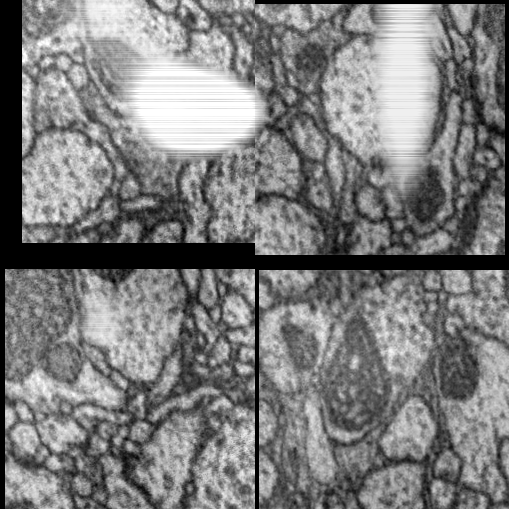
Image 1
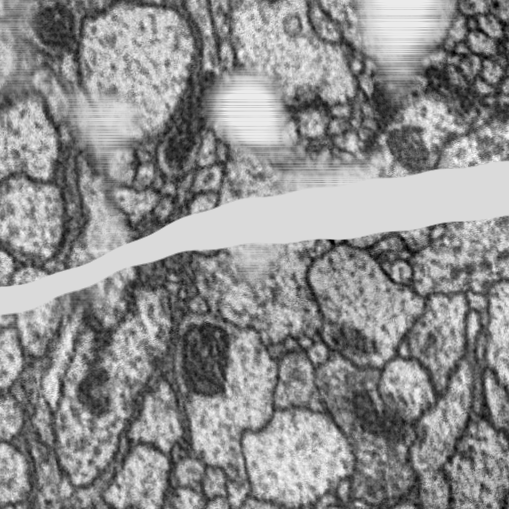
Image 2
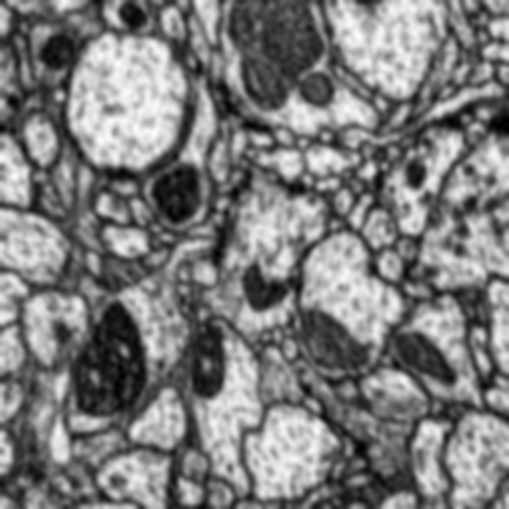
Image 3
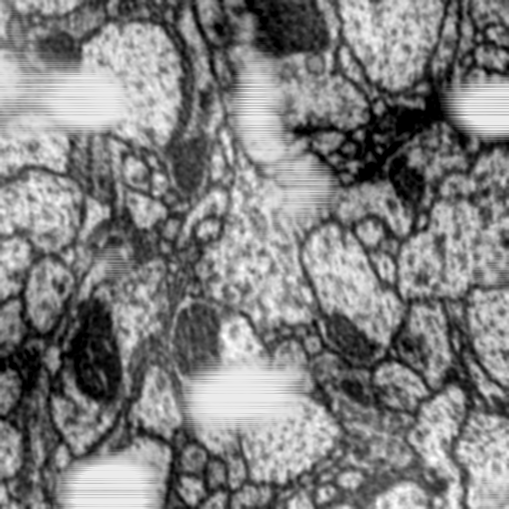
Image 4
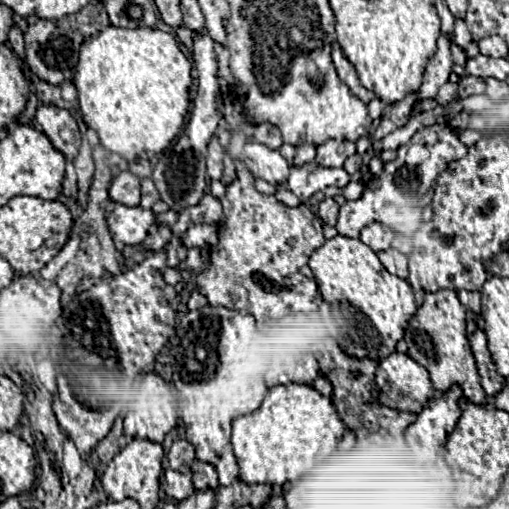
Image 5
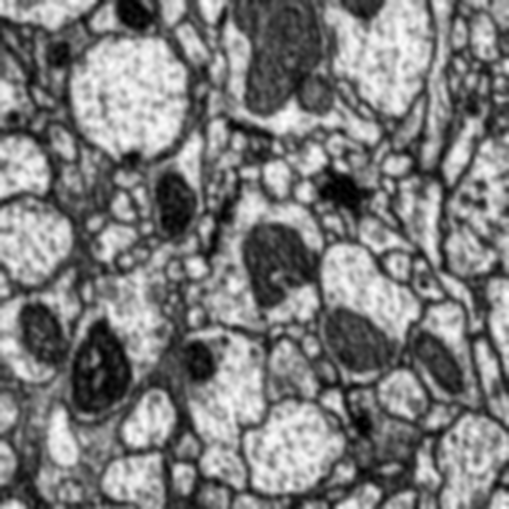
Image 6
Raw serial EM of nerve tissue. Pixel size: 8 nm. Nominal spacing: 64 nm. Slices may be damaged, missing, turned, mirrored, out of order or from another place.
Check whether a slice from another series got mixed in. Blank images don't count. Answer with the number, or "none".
none

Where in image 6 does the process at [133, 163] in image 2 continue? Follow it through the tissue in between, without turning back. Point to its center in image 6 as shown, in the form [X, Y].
[121, 205]

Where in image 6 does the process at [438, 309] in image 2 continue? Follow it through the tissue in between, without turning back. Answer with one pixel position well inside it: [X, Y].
[440, 343]

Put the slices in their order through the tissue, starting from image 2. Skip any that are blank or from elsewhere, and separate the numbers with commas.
2, 4, 5, 3, 1, 6

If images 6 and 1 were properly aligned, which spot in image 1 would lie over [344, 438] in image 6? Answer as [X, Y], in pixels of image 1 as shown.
[111, 171]

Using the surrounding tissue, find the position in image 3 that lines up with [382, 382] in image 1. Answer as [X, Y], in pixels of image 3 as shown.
[139, 373]

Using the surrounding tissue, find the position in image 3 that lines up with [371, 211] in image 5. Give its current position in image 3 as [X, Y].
[382, 199]

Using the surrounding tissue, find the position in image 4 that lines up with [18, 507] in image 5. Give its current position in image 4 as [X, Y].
[5, 496]

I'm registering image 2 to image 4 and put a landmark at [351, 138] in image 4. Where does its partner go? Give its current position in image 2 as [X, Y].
[343, 114]

